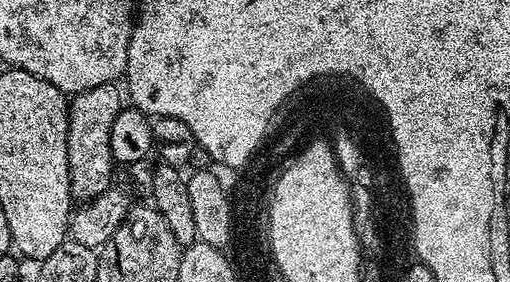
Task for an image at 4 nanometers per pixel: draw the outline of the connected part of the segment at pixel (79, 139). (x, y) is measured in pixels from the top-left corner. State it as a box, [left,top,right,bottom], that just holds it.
[67,84,123,202]

